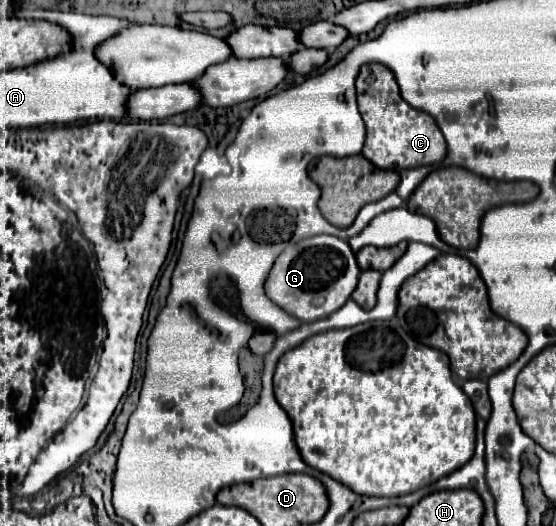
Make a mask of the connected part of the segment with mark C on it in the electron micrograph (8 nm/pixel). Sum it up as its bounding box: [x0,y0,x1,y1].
[357,64,447,172]

